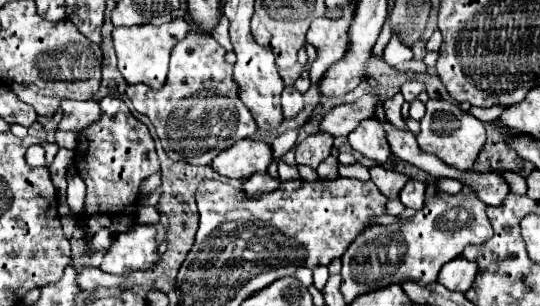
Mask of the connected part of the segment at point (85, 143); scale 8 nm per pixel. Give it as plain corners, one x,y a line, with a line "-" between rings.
106,96
100,100
100,108
100,118
78,134
78,146
74,154
74,168
78,170
80,178
86,182
88,188
86,208
80,214
86,226
86,236
92,236
102,226
108,226
112,230
112,236
120,230
128,230
126,226
114,226
114,222
110,222
110,214
128,214
138,200
140,182
146,176
160,172
154,138
150,136
146,124
132,116
126,102
116,96

